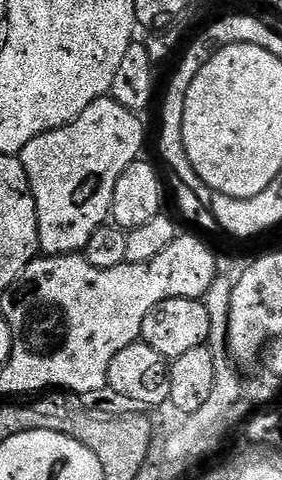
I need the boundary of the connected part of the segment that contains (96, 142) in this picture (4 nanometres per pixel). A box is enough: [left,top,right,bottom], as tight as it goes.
[21,97,143,255]

